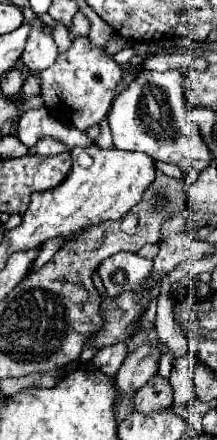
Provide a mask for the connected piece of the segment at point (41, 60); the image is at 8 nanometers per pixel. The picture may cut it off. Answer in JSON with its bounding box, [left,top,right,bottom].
[21,17,57,71]

